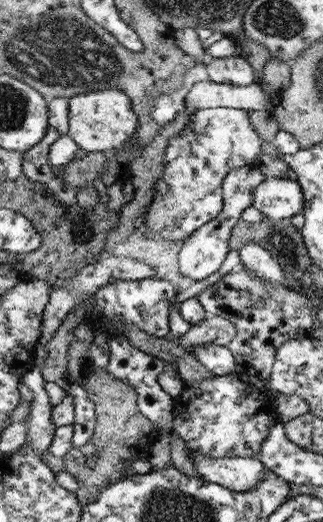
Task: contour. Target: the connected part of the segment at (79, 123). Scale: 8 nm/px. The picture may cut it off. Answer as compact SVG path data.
M115 89L75 97L71 100L69 135L88 152L102 153L110 148L122 149L138 128L138 117L132 109L131 99Z

